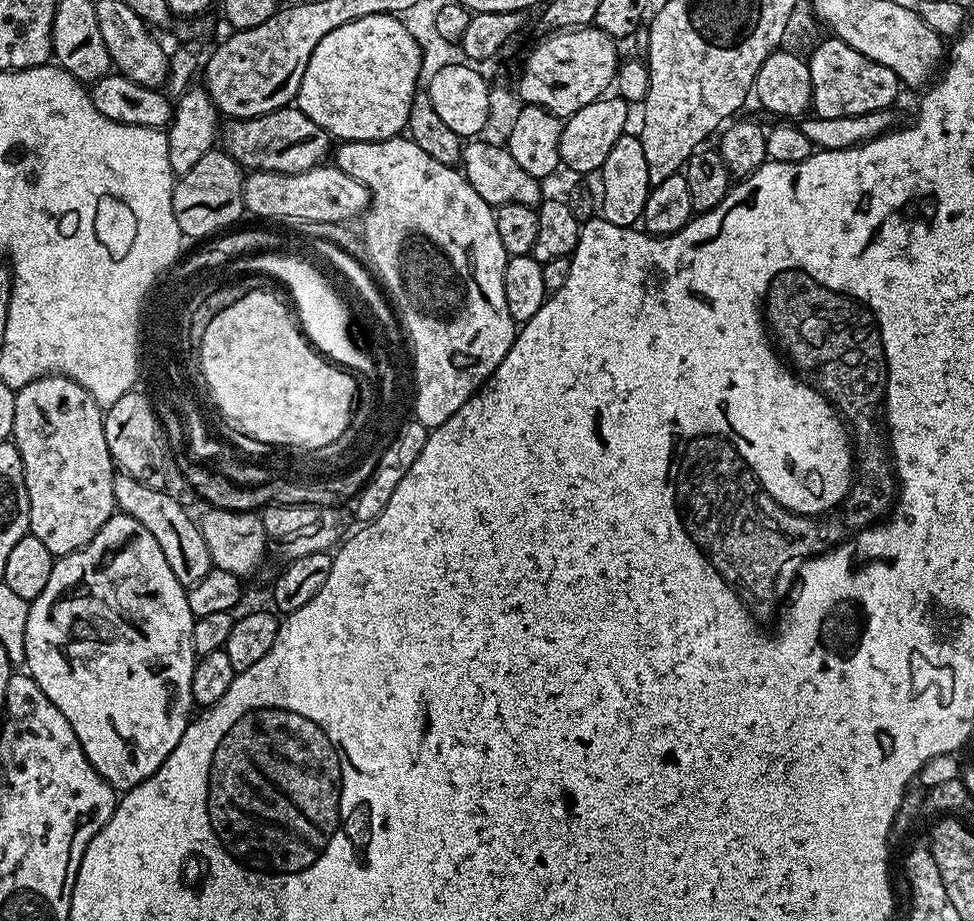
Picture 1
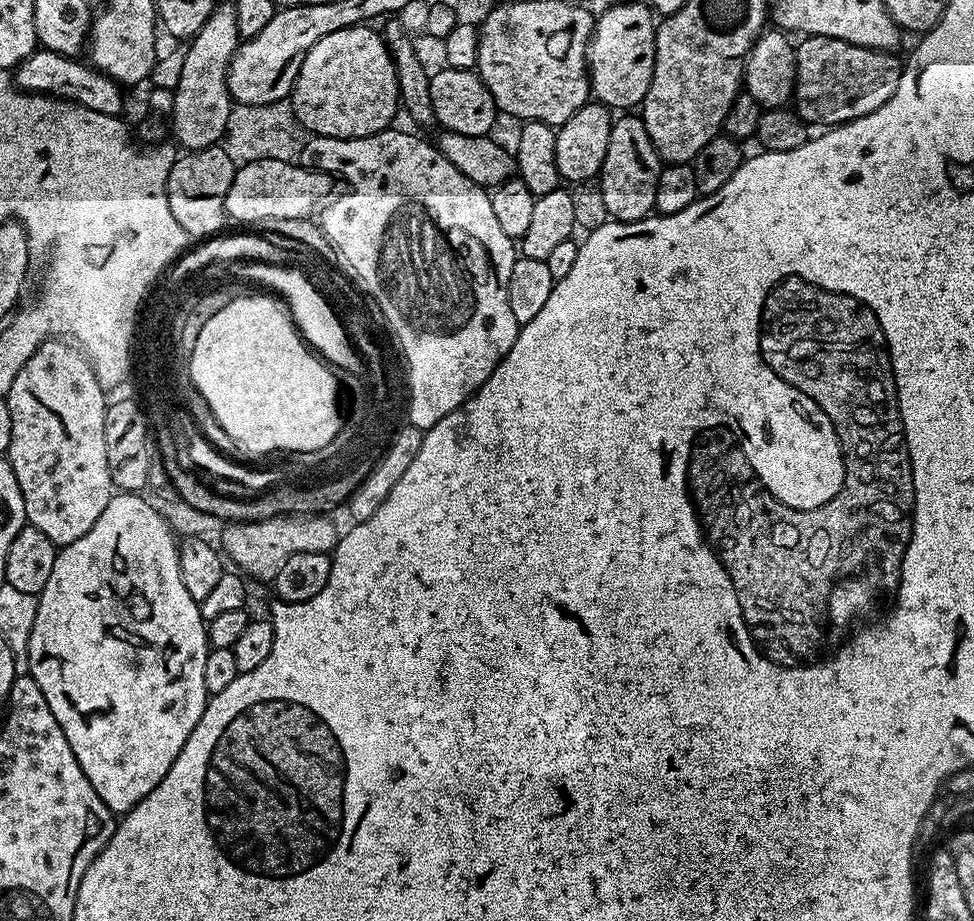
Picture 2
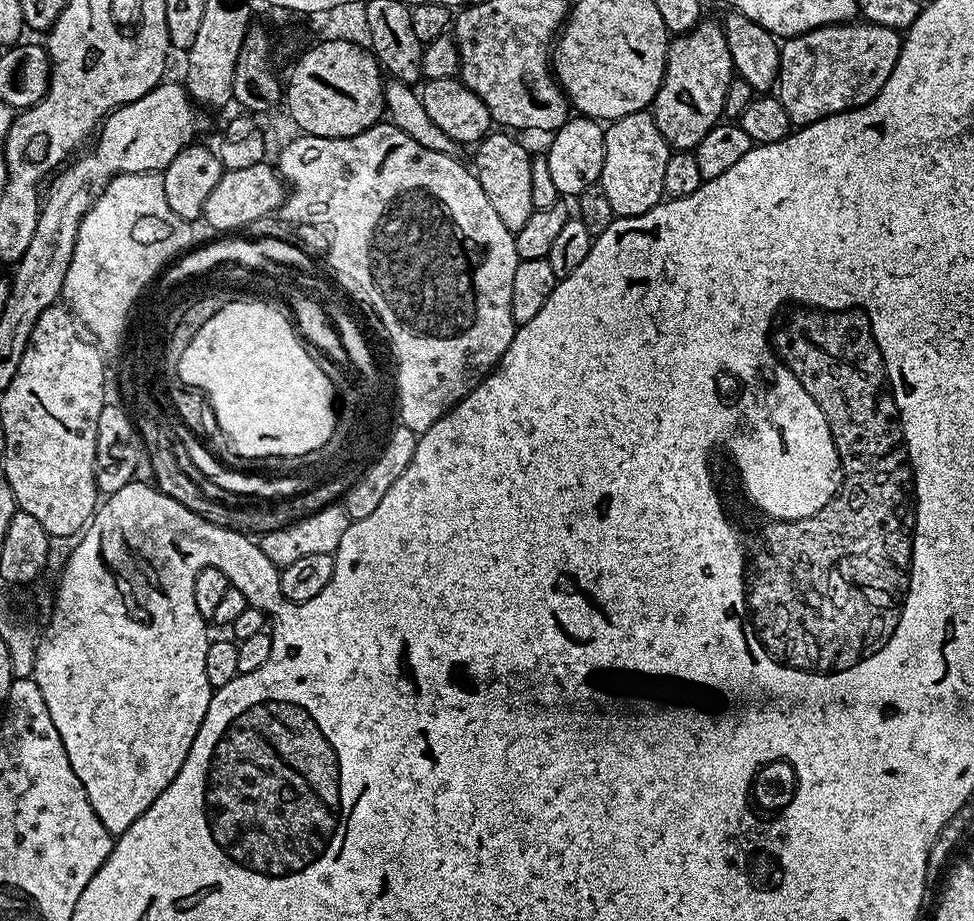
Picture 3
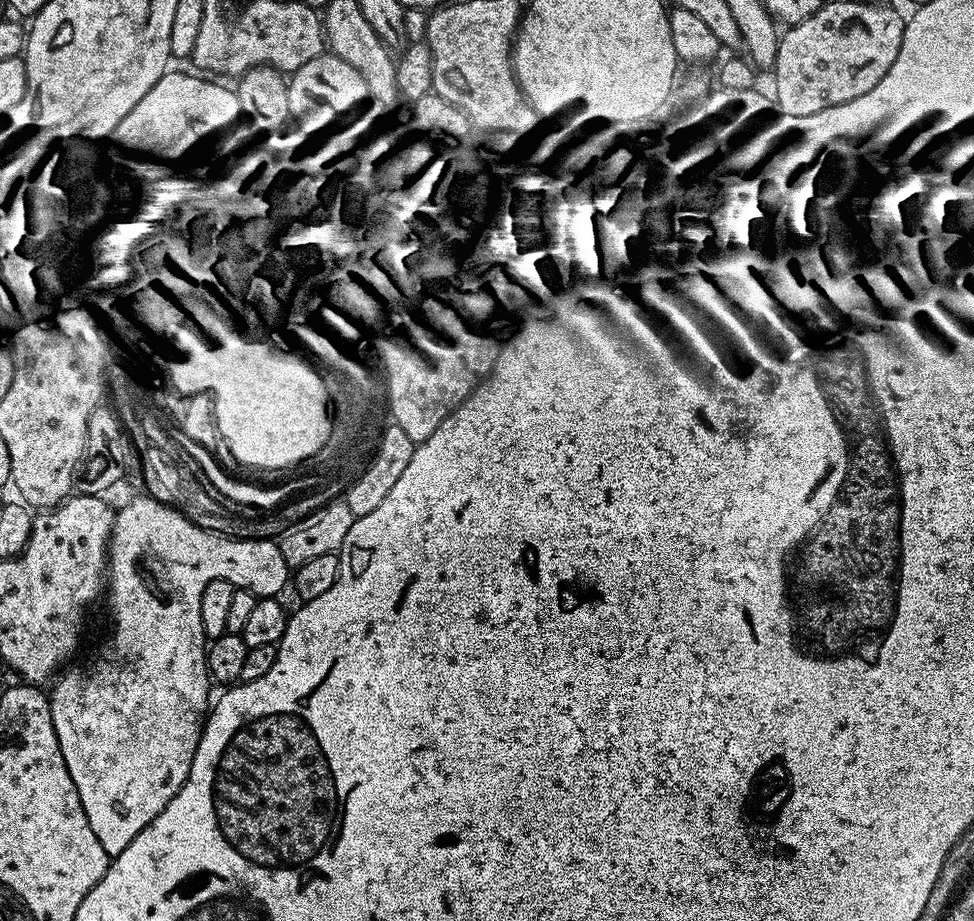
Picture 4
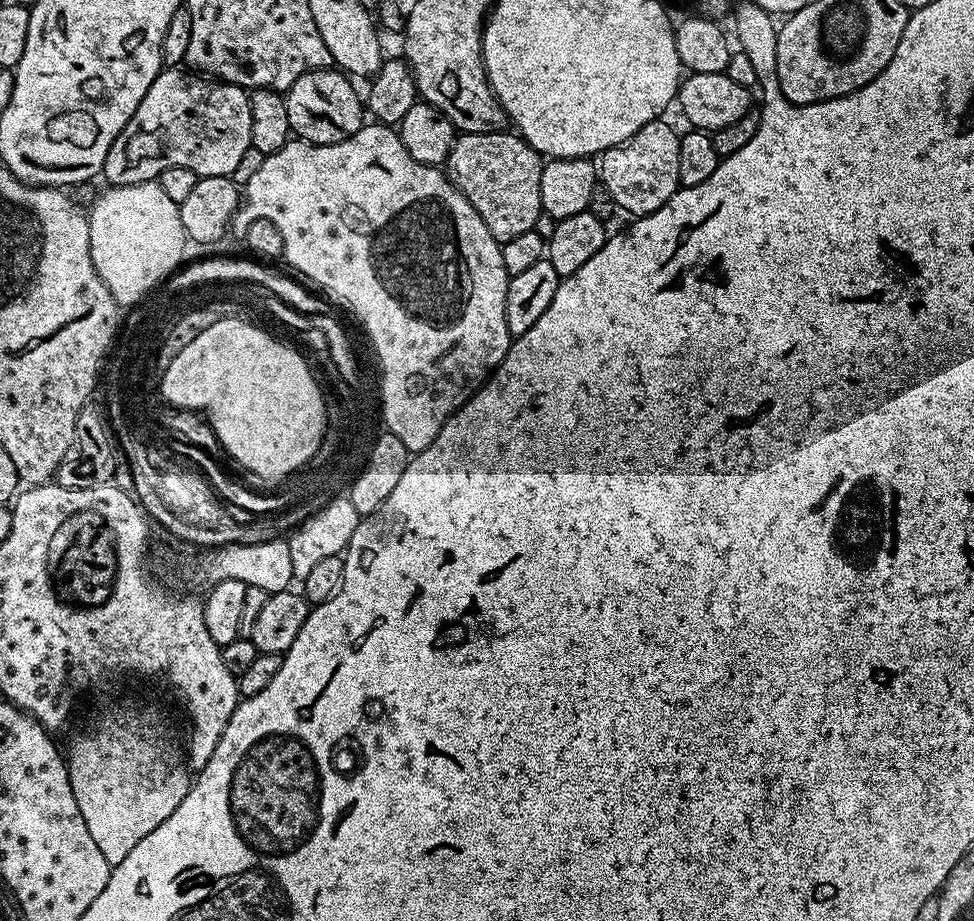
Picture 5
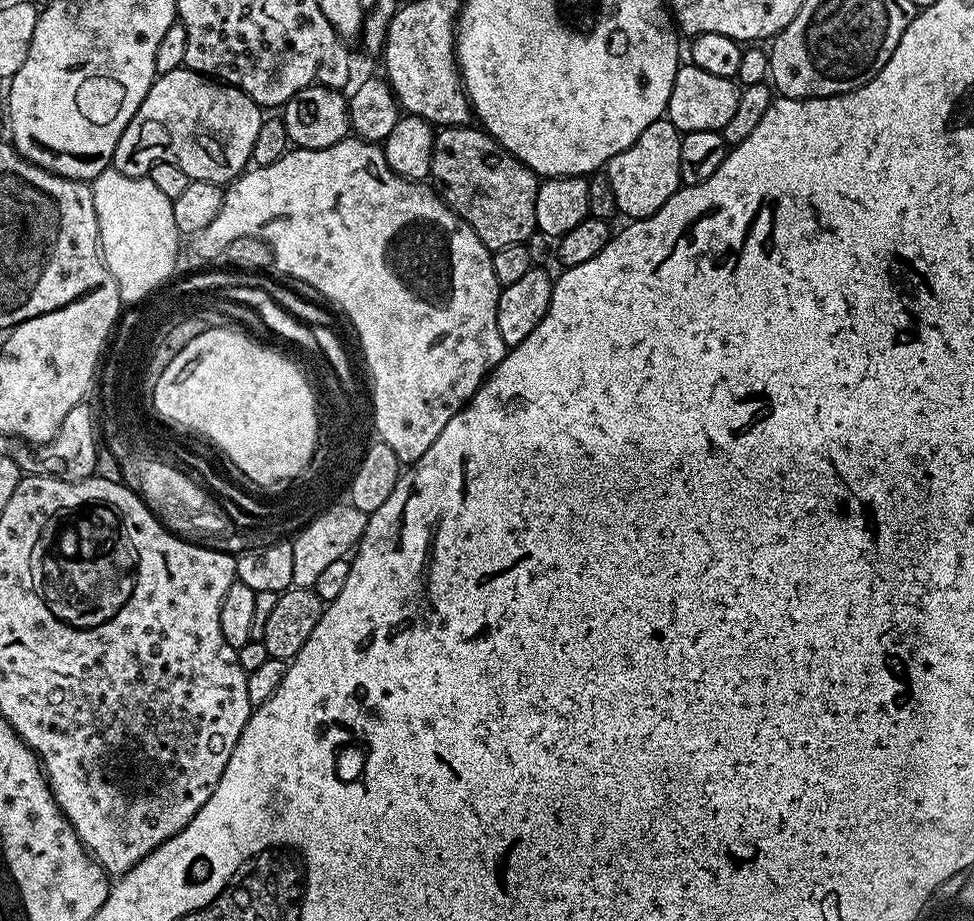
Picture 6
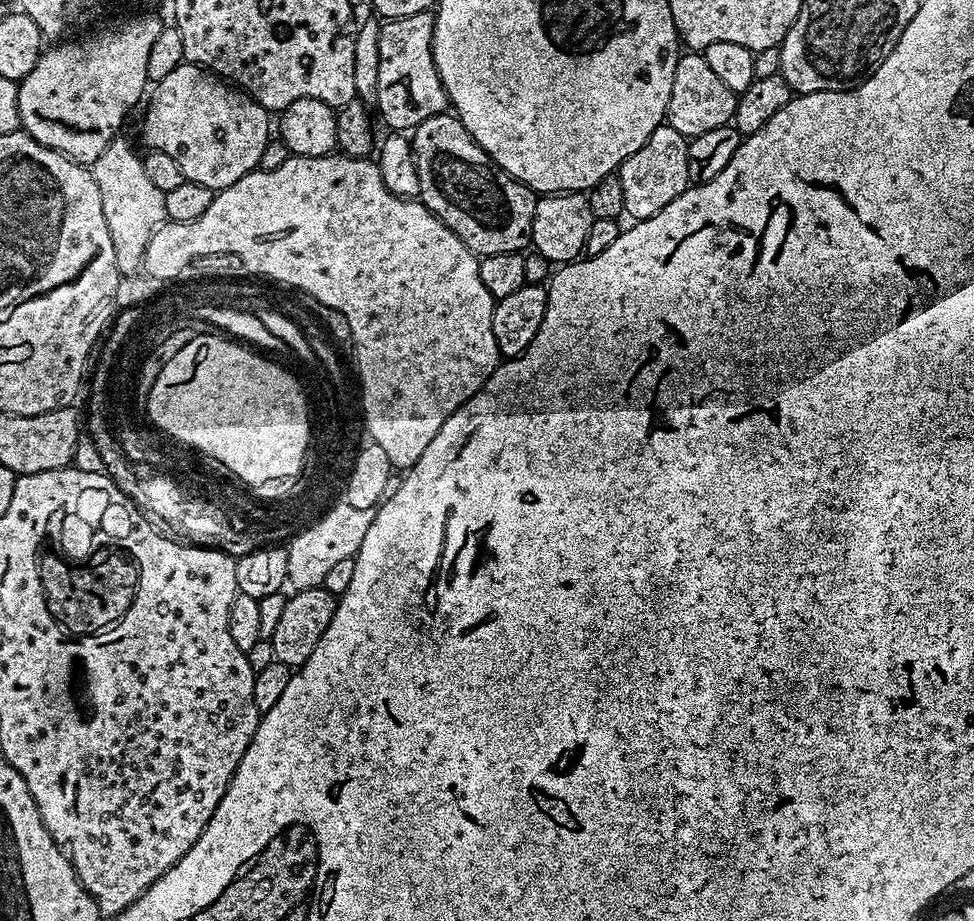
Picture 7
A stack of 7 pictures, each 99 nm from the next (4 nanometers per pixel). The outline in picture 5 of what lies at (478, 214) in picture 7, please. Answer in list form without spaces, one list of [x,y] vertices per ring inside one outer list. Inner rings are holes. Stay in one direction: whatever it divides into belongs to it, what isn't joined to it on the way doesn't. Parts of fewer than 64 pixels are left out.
[[[512,130],[499,132],[465,132],[457,135],[452,152],[446,161],[446,175],[455,184],[462,195],[478,210],[482,222],[486,222],[486,230],[494,234],[498,241],[518,238],[518,234],[533,231],[538,216],[542,212],[540,206],[540,183],[545,161],[540,153],[535,152],[519,134]]]

